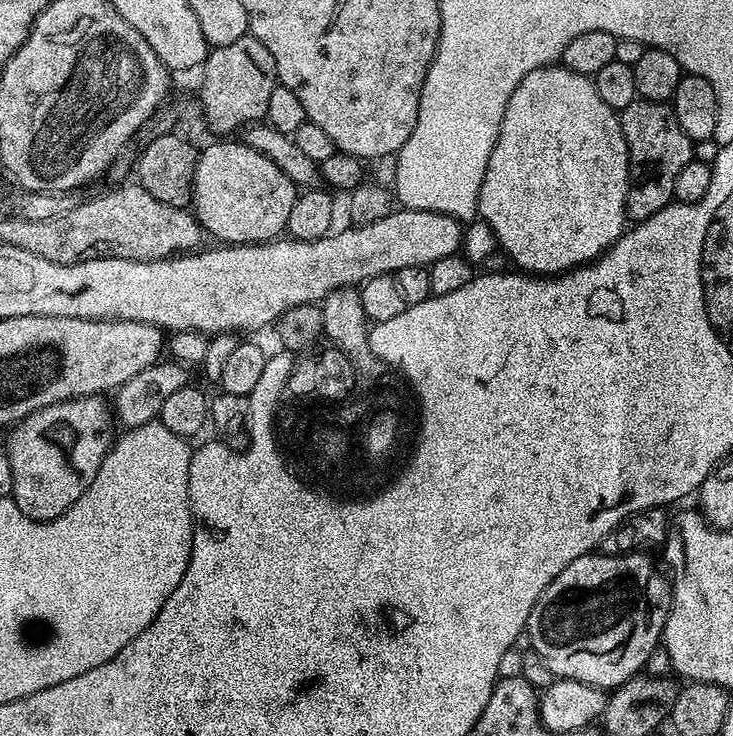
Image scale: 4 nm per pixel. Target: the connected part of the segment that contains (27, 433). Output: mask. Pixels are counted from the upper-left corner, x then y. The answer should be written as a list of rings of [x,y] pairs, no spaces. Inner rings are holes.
[[[83,396],[77,400],[67,400],[61,404],[51,404],[34,414],[30,414],[7,433],[8,449],[6,455],[10,462],[10,470],[14,470],[14,486],[11,499],[15,500],[18,510],[31,520],[53,520],[62,515],[67,508],[74,506],[78,498],[94,482],[94,474],[98,474],[98,466],[106,458],[112,448],[114,436],[108,431],[114,425],[114,412],[109,401],[100,396]]]

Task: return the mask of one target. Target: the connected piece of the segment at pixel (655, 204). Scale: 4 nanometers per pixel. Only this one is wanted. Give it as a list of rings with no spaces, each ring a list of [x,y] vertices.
[[[637,98],[633,104],[619,109],[622,134],[626,134],[630,187],[627,219],[639,222],[658,214],[674,200],[674,178],[678,170],[693,160],[694,141],[678,126],[676,115],[667,103]]]

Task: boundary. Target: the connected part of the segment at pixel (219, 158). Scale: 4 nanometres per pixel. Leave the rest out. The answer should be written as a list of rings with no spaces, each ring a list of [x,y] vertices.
[[[220,138],[217,144],[208,144],[199,149],[196,157],[196,169],[194,170],[194,182],[192,183],[192,202],[194,215],[200,221],[201,228],[209,237],[217,236],[217,241],[225,245],[233,244],[262,244],[269,240],[275,240],[288,227],[290,218],[290,206],[294,206],[298,195],[296,185],[270,162],[258,150],[241,142],[236,138]]]

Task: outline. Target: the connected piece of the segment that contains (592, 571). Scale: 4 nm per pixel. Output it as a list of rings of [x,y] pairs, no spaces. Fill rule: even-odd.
[[[622,552],[619,556],[589,554],[582,558],[574,558],[574,562],[570,562],[570,566],[566,566],[566,570],[562,570],[562,574],[558,574],[558,578],[554,578],[550,582],[550,586],[546,586],[546,590],[542,590],[542,594],[536,599],[530,610],[526,640],[528,636],[529,642],[532,643],[529,644],[531,651],[538,653],[546,662],[546,666],[550,666],[553,677],[562,680],[573,680],[574,682],[586,682],[595,688],[613,690],[619,687],[620,684],[627,682],[632,676],[637,675],[645,667],[647,658],[661,643],[664,634],[664,623],[668,617],[668,608],[672,605],[669,581],[664,581],[656,573],[656,564],[648,556],[651,555],[644,552]]]

